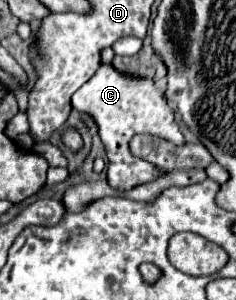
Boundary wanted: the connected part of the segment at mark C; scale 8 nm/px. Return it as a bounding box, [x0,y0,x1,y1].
[72,64,184,190]

